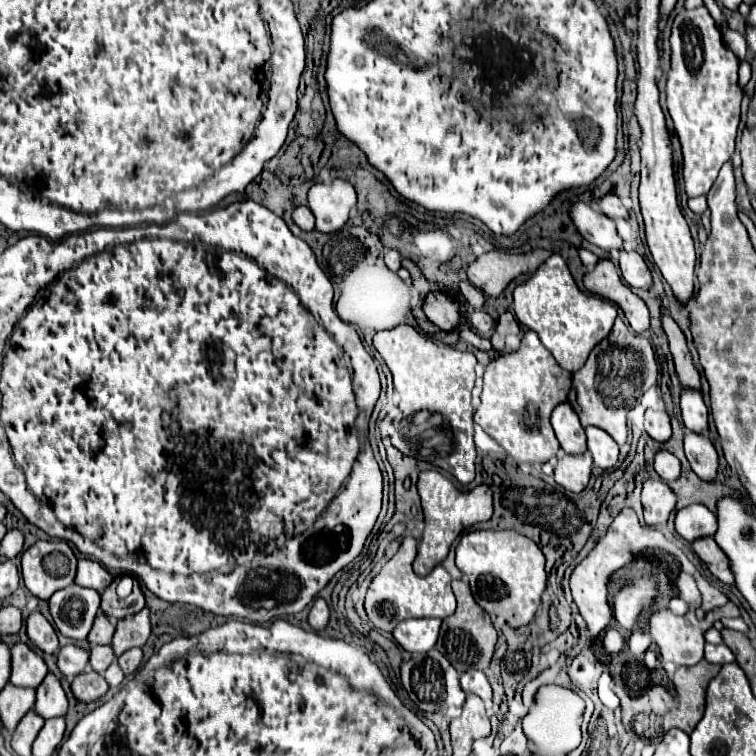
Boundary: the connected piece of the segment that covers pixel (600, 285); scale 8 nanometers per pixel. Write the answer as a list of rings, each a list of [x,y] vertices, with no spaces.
[[[602,259],[592,273],[584,275],[584,287],[590,293],[616,303],[626,313],[626,319],[636,333],[642,333],[650,327],[646,303],[628,285],[624,285],[610,259]]]

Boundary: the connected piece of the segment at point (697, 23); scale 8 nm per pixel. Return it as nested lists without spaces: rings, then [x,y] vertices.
[[[706,7],[700,9],[684,9],[674,17],[672,23],[672,35],[670,35],[670,45],[672,45],[672,67],[668,73],[668,83],[666,83],[666,103],[670,117],[674,121],[676,135],[682,145],[682,155],[684,155],[684,187],[688,197],[698,197],[698,195],[708,195],[712,183],[718,177],[720,167],[732,157],[734,153],[734,139],[736,139],[736,129],[740,123],[740,103],[742,103],[742,87],[738,83],[738,57],[724,45],[720,29],[714,25],[714,19],[710,17]]]

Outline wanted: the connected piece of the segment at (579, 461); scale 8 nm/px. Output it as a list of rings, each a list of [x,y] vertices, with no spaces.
[[[586,451],[582,455],[562,455],[554,469],[554,479],[558,485],[572,493],[580,493],[590,479],[592,455]]]

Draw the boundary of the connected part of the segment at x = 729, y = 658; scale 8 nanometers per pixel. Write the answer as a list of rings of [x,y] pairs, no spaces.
[[[706,643],[704,659],[710,661],[710,663],[718,663],[718,665],[734,663],[734,653],[732,653],[724,643],[720,643],[720,645],[710,645],[710,643]]]

